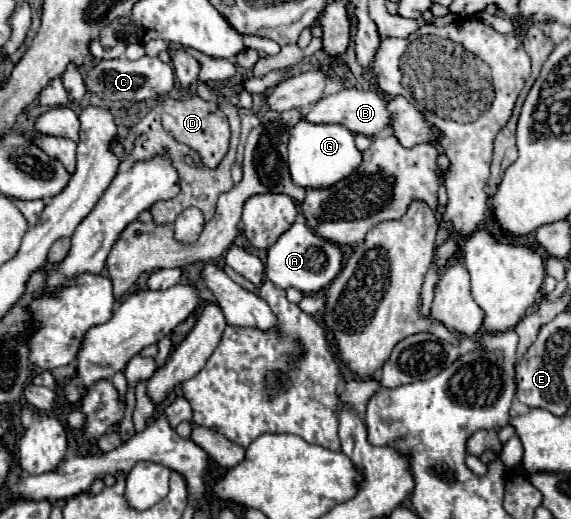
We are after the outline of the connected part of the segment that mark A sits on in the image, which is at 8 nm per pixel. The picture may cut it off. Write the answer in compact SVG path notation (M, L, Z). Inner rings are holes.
M296 220L278 240L268 248L266 278L276 288L298 288L304 294L326 288L342 268L342 250L338 244L316 236L302 220Z

